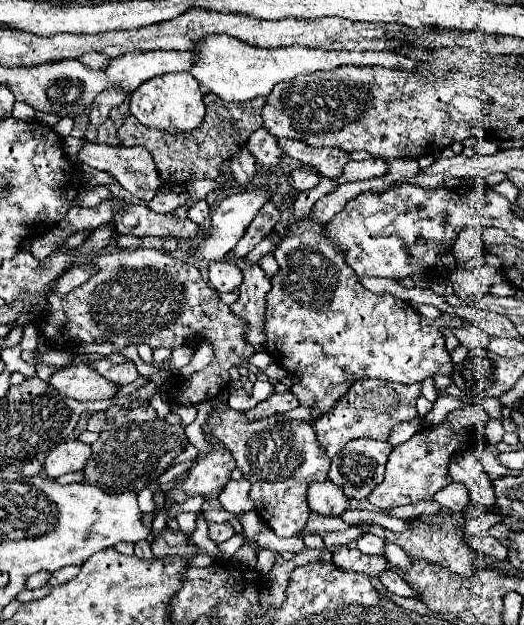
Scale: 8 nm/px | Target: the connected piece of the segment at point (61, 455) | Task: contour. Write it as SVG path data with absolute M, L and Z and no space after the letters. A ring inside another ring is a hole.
M79 439L57 445L45 457L45 463L43 463L43 469L45 469L47 477L55 479L55 477L71 473L71 471L81 471L81 467L85 467L87 459L91 457L89 449L91 447L87 443L81 443Z

